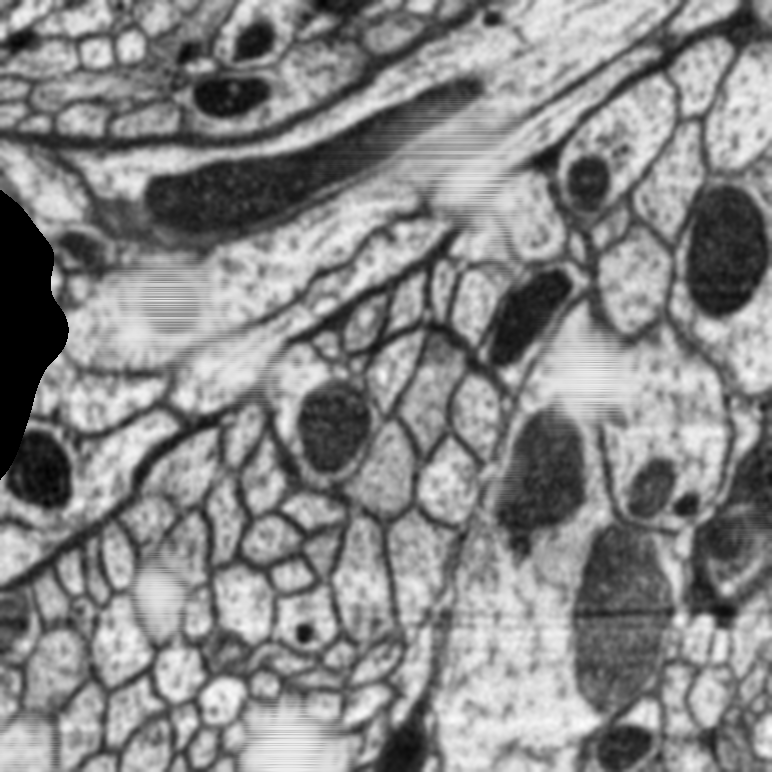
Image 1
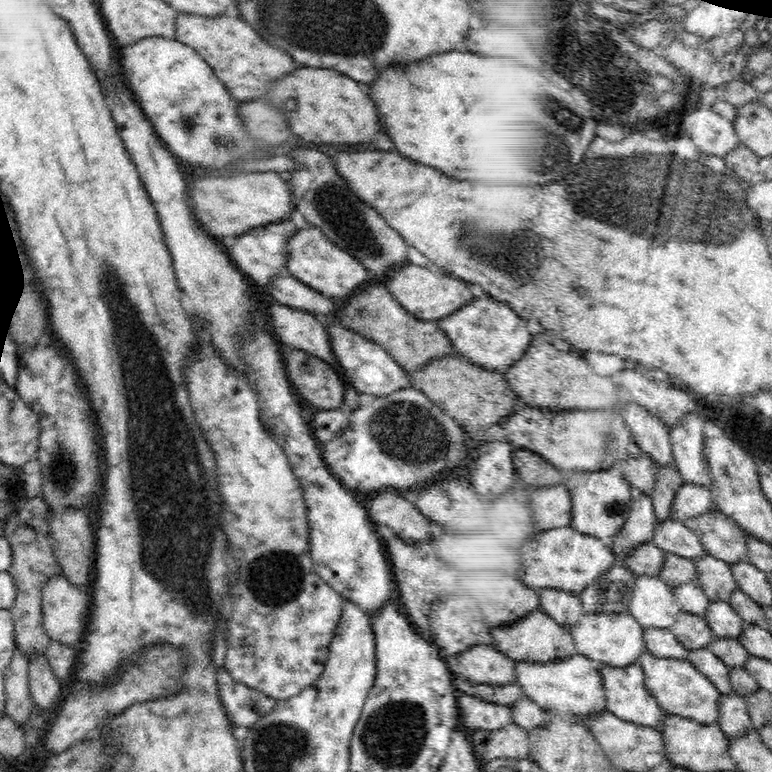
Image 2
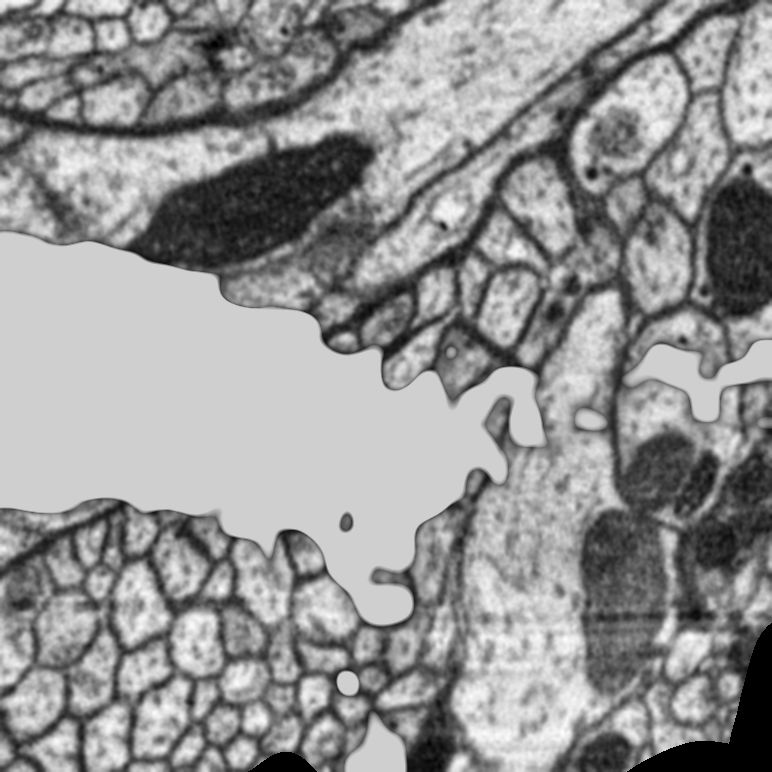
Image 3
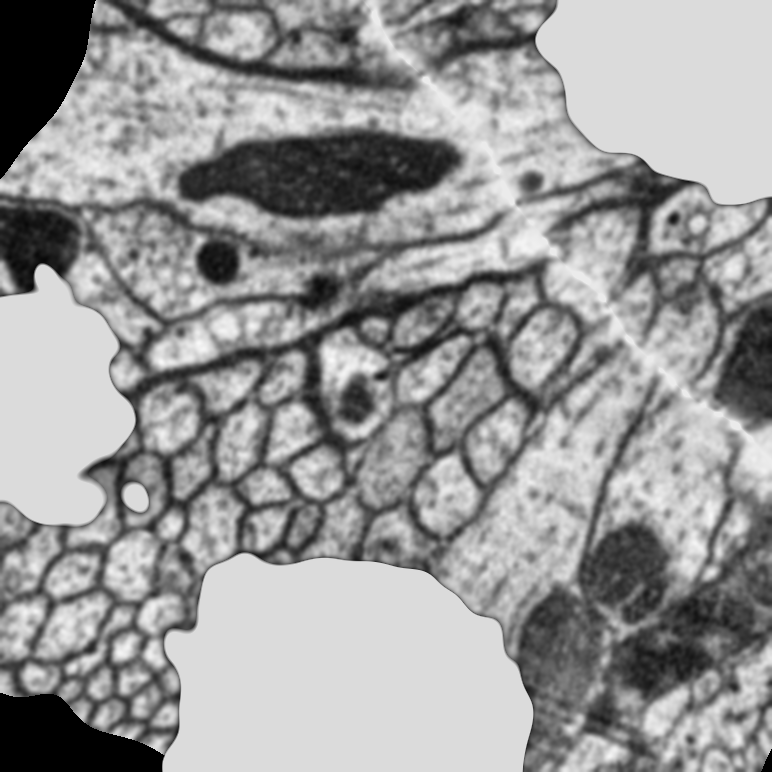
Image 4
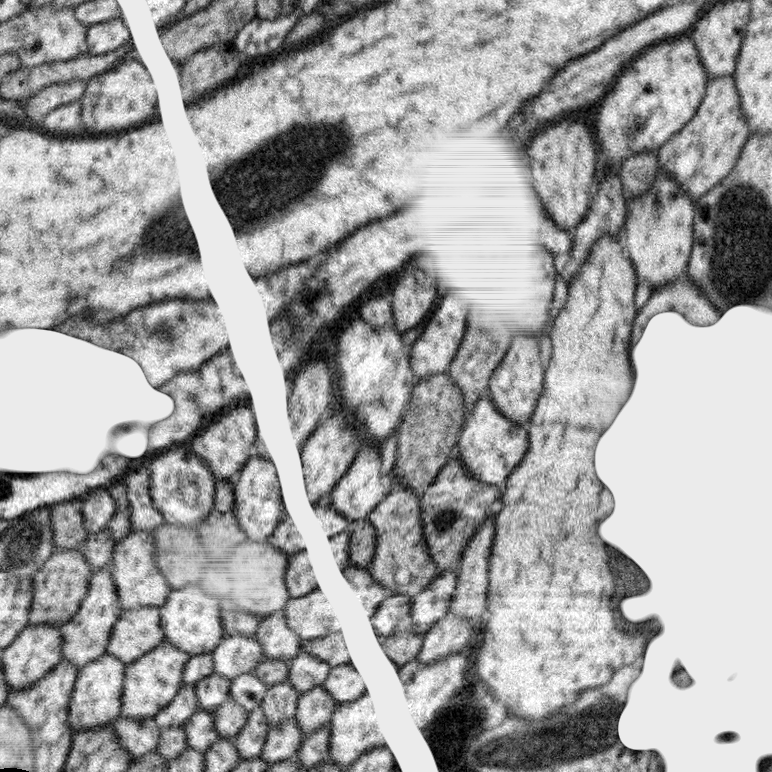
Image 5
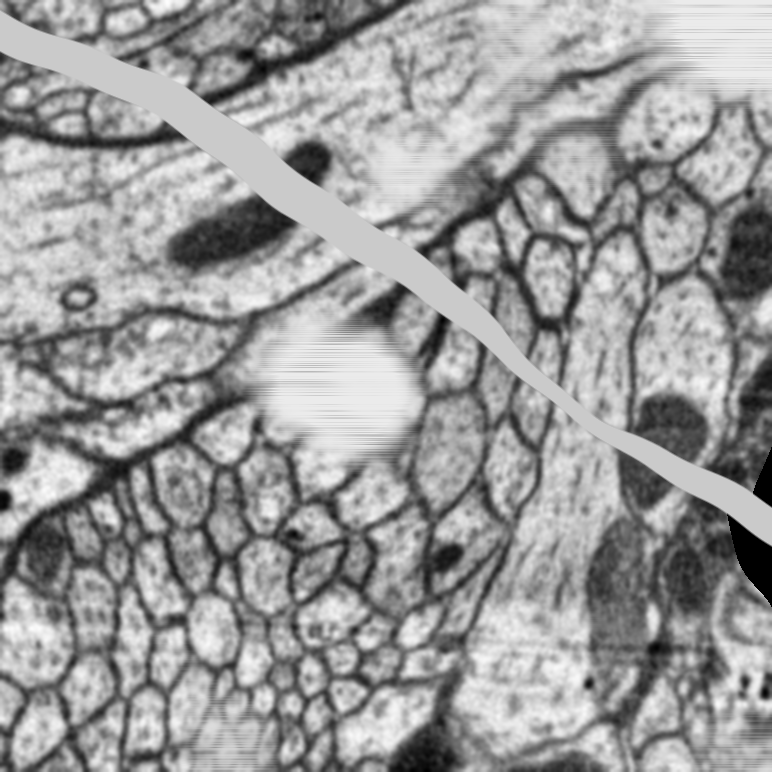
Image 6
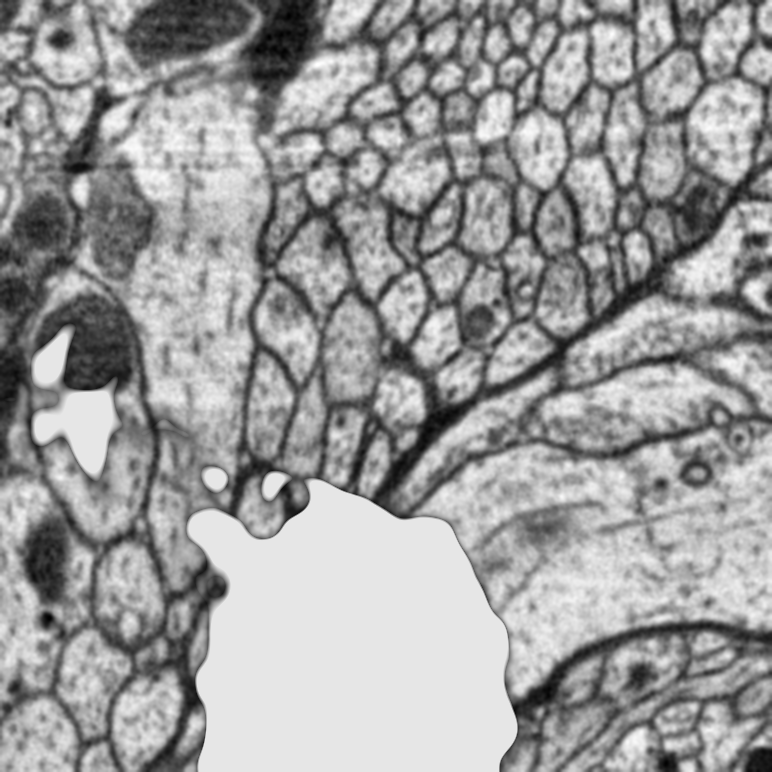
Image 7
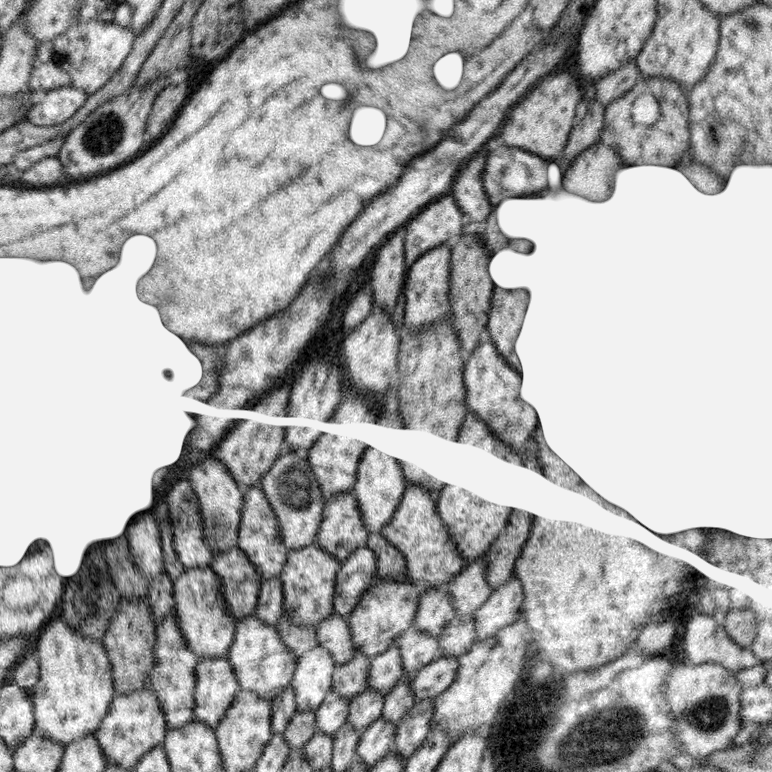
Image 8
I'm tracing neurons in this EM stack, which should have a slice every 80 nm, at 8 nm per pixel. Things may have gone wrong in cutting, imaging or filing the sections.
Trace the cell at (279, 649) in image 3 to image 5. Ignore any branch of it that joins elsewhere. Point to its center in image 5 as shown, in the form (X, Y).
(281, 643)

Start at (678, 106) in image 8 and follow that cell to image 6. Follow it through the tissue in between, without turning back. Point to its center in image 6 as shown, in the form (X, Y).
(672, 232)

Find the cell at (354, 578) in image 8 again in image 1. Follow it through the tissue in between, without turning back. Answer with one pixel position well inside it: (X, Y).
(292, 576)

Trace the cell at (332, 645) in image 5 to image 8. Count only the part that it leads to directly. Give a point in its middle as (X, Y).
(419, 650)

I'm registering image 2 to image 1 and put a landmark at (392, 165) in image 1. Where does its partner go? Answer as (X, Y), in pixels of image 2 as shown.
(162, 333)

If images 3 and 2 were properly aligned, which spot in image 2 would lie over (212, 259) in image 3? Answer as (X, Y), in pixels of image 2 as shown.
(214, 534)

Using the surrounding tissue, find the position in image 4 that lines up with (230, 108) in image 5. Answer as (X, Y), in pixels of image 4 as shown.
(327, 95)

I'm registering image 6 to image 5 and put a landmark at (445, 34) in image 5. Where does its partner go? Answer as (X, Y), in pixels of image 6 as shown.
(441, 45)

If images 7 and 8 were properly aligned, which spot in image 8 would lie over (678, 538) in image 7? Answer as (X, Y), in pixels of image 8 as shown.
(91, 267)

